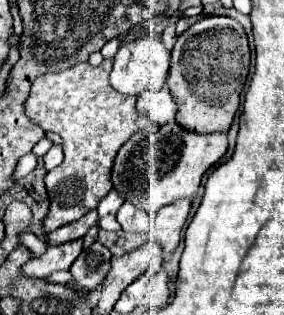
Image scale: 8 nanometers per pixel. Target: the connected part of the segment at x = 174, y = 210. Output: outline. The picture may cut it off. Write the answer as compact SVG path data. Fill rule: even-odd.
M176 200L174 204L168 204L158 212L152 238L162 246L166 256L170 256L176 250L188 214L190 214L190 200Z

